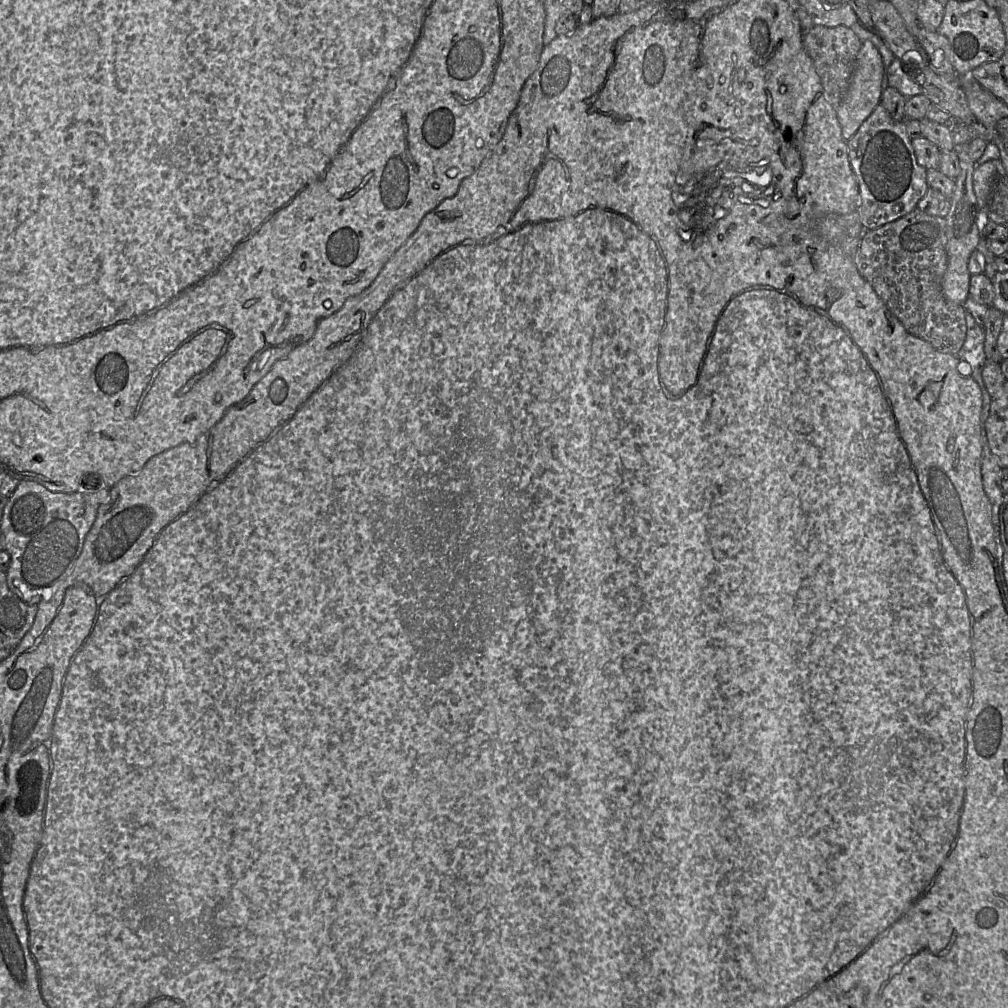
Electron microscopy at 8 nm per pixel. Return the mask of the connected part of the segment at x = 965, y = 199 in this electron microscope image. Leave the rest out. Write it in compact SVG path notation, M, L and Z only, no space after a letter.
M965 142L955 146L958 154L961 172L955 179L955 190L950 198L951 206L946 219L946 237L948 241L948 266L944 276L945 294L954 302L964 304L970 296L971 273L968 270L968 260L971 253L977 248L983 233L977 226L977 218L980 207L973 187L973 174L976 168L969 155L970 142Z

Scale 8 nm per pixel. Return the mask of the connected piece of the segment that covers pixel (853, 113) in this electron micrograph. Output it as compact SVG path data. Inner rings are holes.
M865 40L856 58L855 69L839 106L837 115L846 140L851 139L864 121L873 113L880 104L883 93L882 80L884 76L884 64L878 48L869 40Z

